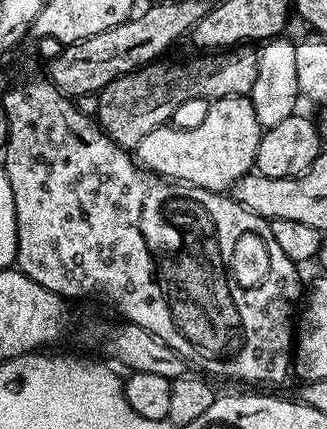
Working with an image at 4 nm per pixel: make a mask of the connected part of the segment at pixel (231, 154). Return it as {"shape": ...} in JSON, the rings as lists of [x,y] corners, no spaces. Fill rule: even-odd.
{"shape":[[[249,96],[219,97],[205,106],[206,114],[199,125],[177,129],[174,123],[148,131],[136,147],[136,160],[143,170],[157,173],[184,185],[195,185],[213,193],[226,193],[245,173],[254,169],[256,147],[264,132],[256,119]]]}

